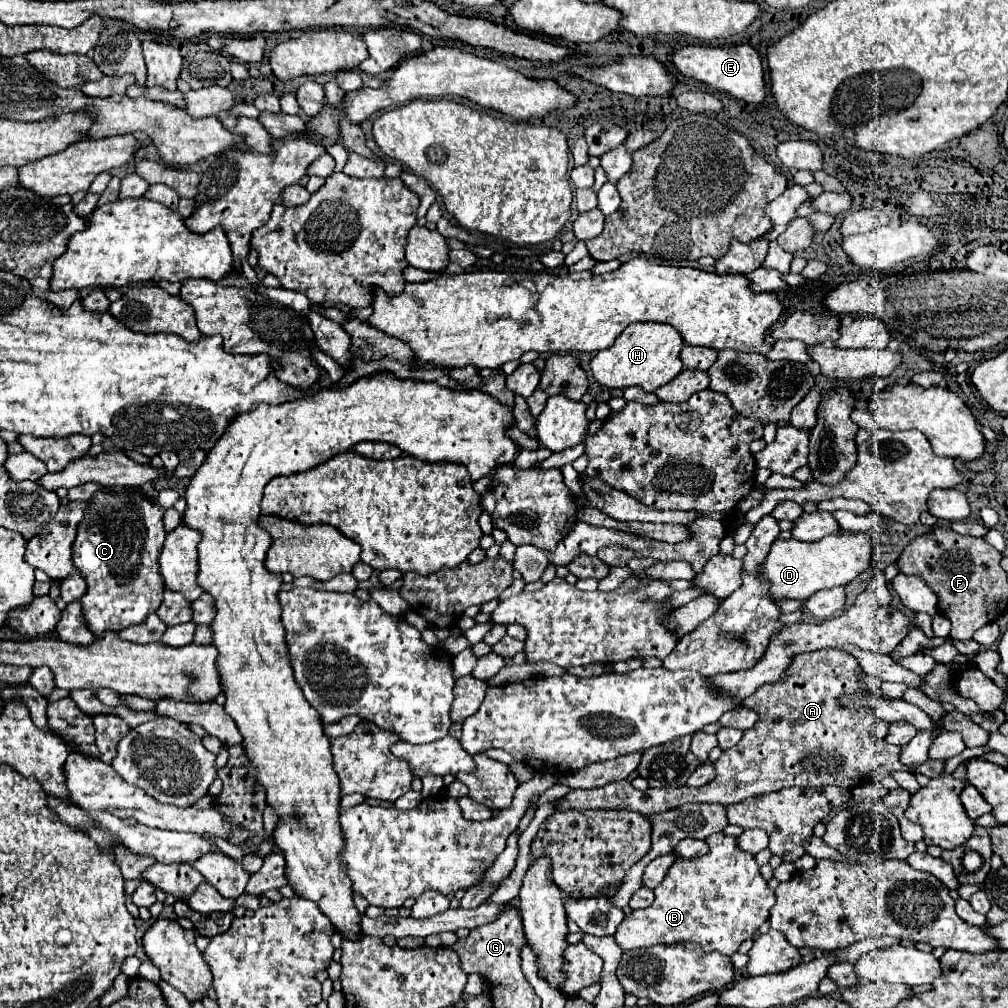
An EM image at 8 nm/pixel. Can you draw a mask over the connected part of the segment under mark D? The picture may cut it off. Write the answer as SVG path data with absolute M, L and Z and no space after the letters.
M839 531L837 535L827 535L827 539L815 543L801 543L797 539L777 539L767 559L761 563L761 577L769 581L769 595L771 599L809 599L813 593L821 589L831 589L837 585L847 585L859 573L869 567L871 561L871 535L867 533L851 533Z

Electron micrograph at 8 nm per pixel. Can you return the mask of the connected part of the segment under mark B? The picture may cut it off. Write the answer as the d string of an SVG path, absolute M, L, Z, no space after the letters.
M715 833L705 839L709 845L709 853L697 859L677 859L673 867L669 867L669 875L661 881L661 885L653 891L655 901L647 909L637 909L627 915L621 923L621 929L615 933L615 941L623 951L651 947L651 945L671 945L679 941L691 941L703 945L703 951L719 951L723 955L733 955L745 939L769 919L769 909L775 905L775 893L767 885L767 881L759 873L759 865L755 863L755 855L745 853L737 847L737 837L727 837L723 833Z

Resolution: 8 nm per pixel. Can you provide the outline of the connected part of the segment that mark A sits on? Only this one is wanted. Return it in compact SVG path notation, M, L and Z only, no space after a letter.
M821 649L821 651L811 651L805 655L797 655L791 663L793 673L785 681L779 683L767 683L765 687L759 687L757 693L747 697L743 701L745 707L751 707L753 711L759 713L759 723L751 729L747 729L741 737L741 741L723 751L721 757L713 763L717 777L699 789L691 787L675 787L675 789L647 789L647 791L637 791L633 789L631 781L621 781L621 783L609 783L609 787L599 787L591 791L569 791L561 799L555 801L557 811L585 811L585 809L613 809L613 811L637 811L645 817L663 813L675 807L681 807L685 803L721 803L721 805L733 805L739 803L747 797L755 795L765 795L771 791L781 791L783 787L827 787L827 785L837 785L845 789L853 789L859 785L867 785L871 781L881 781L895 771L909 771L909 773L923 773L927 777L939 777L945 771L945 761L941 759L927 759L921 767L905 767L899 761L899 749L895 745L889 745L887 741L875 739L871 735L871 725L877 721L877 715L869 713L851 713L839 707L837 695L843 691L865 691L867 689L857 681L857 675L861 671L857 659L845 651L839 649Z

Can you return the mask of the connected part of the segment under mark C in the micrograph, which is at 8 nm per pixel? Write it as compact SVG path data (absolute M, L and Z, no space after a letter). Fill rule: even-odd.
M137 489L99 491L89 501L85 521L79 525L79 533L73 545L73 561L89 585L81 605L93 635L101 637L105 629L137 625L161 605L161 595L165 589L157 563L165 541L161 519L163 511L159 505L151 503ZM117 607L123 609L117 611Z

